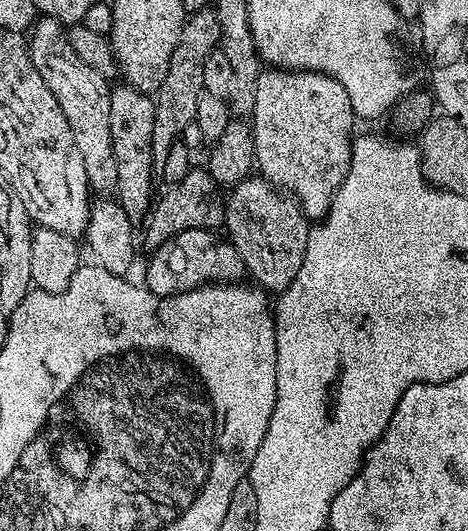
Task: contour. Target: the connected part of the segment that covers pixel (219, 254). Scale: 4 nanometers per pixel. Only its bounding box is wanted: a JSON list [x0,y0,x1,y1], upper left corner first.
[144,229,246,297]

